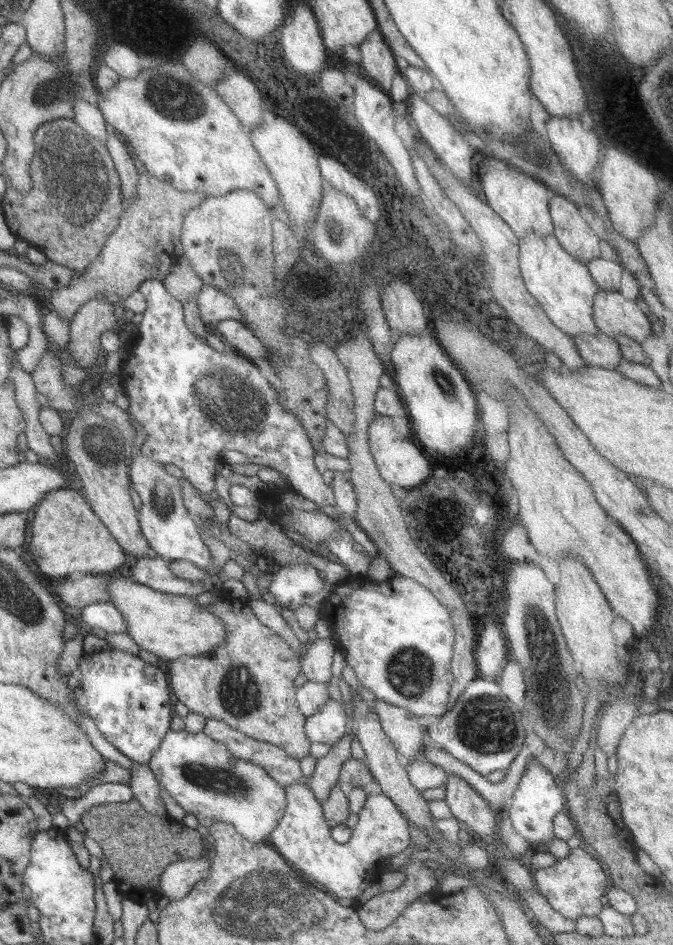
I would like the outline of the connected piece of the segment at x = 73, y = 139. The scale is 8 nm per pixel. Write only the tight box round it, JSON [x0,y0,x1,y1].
[1,118,124,271]

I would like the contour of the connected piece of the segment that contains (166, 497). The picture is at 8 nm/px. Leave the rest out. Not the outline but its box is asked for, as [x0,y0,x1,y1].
[129,450,214,569]

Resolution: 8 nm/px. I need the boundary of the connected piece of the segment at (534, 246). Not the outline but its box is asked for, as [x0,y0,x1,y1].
[519,231,600,338]

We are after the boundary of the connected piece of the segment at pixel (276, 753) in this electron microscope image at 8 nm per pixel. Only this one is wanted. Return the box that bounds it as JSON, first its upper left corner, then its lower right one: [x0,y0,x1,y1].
[203,718,304,786]

